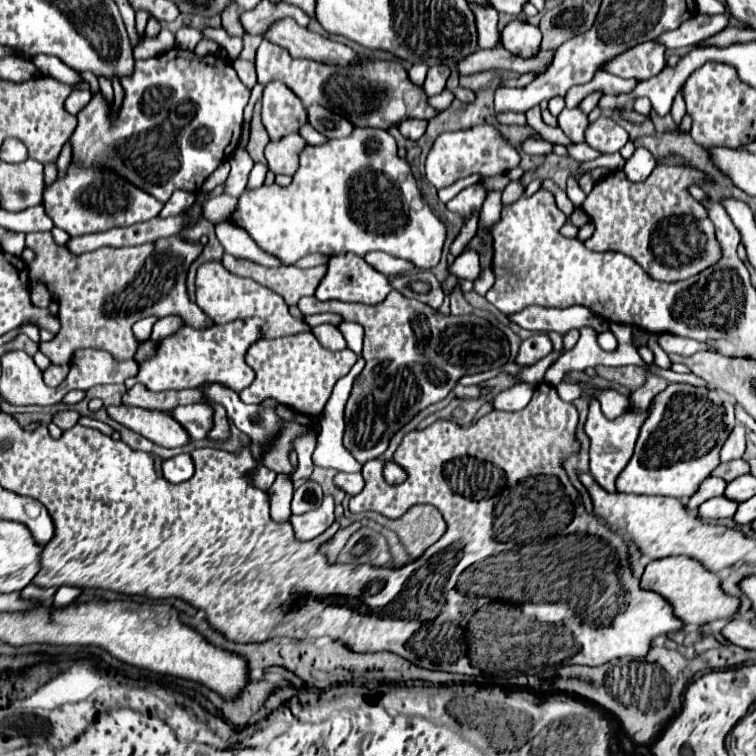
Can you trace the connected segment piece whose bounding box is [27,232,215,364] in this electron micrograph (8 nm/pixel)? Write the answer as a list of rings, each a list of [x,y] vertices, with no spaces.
[[[35,232],[27,234],[27,248],[35,252],[33,262],[29,262],[29,278],[41,280],[49,294],[59,298],[61,328],[53,340],[39,344],[39,350],[53,364],[69,364],[73,352],[83,348],[105,350],[115,360],[131,360],[137,350],[131,326],[145,316],[181,314],[183,322],[193,328],[215,324],[189,302],[185,288],[187,270],[201,254],[201,244],[169,236],[139,246],[103,246],[93,252],[73,254],[67,246],[55,244],[51,232]]]

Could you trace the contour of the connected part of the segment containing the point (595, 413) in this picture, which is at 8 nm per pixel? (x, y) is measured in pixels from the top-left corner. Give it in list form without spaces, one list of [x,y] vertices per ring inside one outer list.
[[[591,400],[589,404],[589,416],[585,422],[585,432],[591,438],[591,476],[597,480],[597,484],[609,492],[615,492],[615,478],[619,476],[619,472],[627,466],[631,454],[633,454],[633,446],[639,434],[639,428],[645,420],[647,412],[635,412],[635,410],[627,410],[625,414],[621,414],[615,420],[607,420],[601,412],[601,406],[597,400]]]

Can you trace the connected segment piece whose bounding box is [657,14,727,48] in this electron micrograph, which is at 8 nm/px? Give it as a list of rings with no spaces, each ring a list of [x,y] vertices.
[[[695,14],[677,30],[667,32],[657,40],[663,42],[667,48],[687,48],[695,46],[699,40],[705,40],[707,36],[721,32],[725,26],[727,26],[727,16],[723,14]]]

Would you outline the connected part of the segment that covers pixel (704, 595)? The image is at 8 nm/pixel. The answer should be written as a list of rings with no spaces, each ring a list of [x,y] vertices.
[[[673,556],[673,558],[661,558],[651,562],[641,578],[641,588],[665,596],[671,602],[675,616],[679,616],[687,626],[693,628],[705,626],[713,620],[731,620],[733,616],[737,616],[741,606],[739,598],[723,592],[717,574],[709,572],[697,560],[687,556]]]

